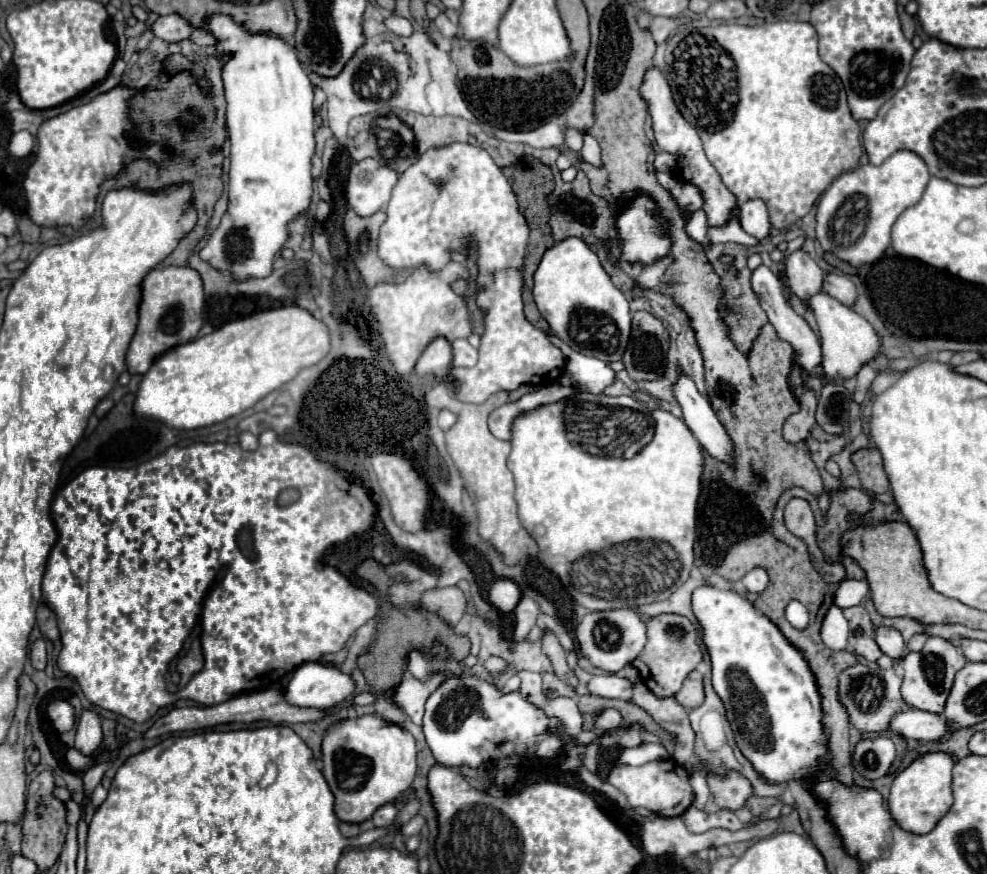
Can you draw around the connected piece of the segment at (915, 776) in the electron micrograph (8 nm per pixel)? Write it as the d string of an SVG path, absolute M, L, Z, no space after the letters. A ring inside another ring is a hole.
M926 753L894 777L888 797L888 811L900 829L914 835L926 835L948 813L952 807L952 767L954 761L948 753Z

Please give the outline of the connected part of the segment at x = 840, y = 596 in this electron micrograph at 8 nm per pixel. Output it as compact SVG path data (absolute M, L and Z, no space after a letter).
M844 579L840 583L840 589L836 593L836 605L846 609L846 607L854 607L860 605L860 601L868 595L868 583L864 581L848 581Z

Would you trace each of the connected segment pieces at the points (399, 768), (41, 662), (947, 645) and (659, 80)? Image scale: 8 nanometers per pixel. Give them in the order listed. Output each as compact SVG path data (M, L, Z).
M378 713L336 721L322 739L322 773L336 797L336 817L362 823L386 803L394 803L414 781L416 741L400 725L388 723Z
M36 639L30 647L30 663L34 669L44 669L46 667L46 643L44 639Z
M928 637L924 643L924 649L920 653L908 653L902 659L902 665L904 665L904 681L902 681L900 693L904 701L914 709L942 715L944 703L952 689L954 675L966 665L966 657L950 641L940 639L940 637Z
M652 67L648 69L646 77L644 77L644 85L640 87L640 93L642 97L648 101L648 107L650 107L650 115L652 115L652 123L654 123L654 135L656 135L656 145L674 155L676 157L676 177L680 181L686 181L694 187L700 189L700 195L702 195L702 211L706 213L706 219L708 219L708 227L722 227L726 225L728 221L732 221L734 217L740 217L740 211L738 211L738 201L736 197L728 191L728 187L722 183L718 171L714 169L714 165L706 159L704 155L704 149L702 149L702 141L696 133L696 129L692 129L684 117L680 117L680 111L676 109L674 101L672 101L672 91L670 91L670 85L666 83L666 77L660 69Z

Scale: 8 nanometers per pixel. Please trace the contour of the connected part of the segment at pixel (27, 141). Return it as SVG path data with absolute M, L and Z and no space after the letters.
M18 131L12 135L8 149L14 157L26 157L34 149L34 137L28 131Z

